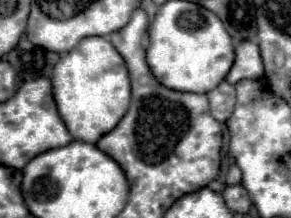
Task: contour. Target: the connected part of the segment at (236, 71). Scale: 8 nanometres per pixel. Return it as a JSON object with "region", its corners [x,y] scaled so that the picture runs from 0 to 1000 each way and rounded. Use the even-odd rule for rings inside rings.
{"region":[[[825,188],[811,206],[811,280],[777,344],[777,372],[790,372],[804,390],[825,362],[900,353],[900,344],[907,344],[907,307],[900,307],[887,197],[880,188]]]}

